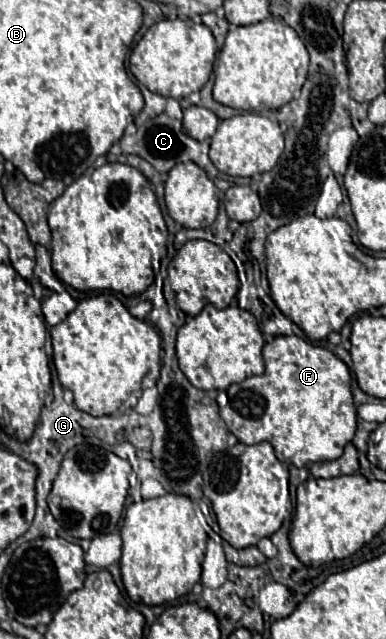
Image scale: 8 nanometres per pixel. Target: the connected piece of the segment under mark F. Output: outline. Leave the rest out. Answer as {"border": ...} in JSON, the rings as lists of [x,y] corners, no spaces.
{"border":[[[276,336],[262,348],[266,370],[260,376],[250,376],[242,384],[232,384],[228,392],[228,406],[220,410],[226,428],[242,444],[270,442],[278,460],[294,464],[298,468],[314,462],[326,462],[340,458],[344,446],[352,442],[356,434],[356,406],[350,390],[350,370],[330,350],[312,346],[298,336]]]}

